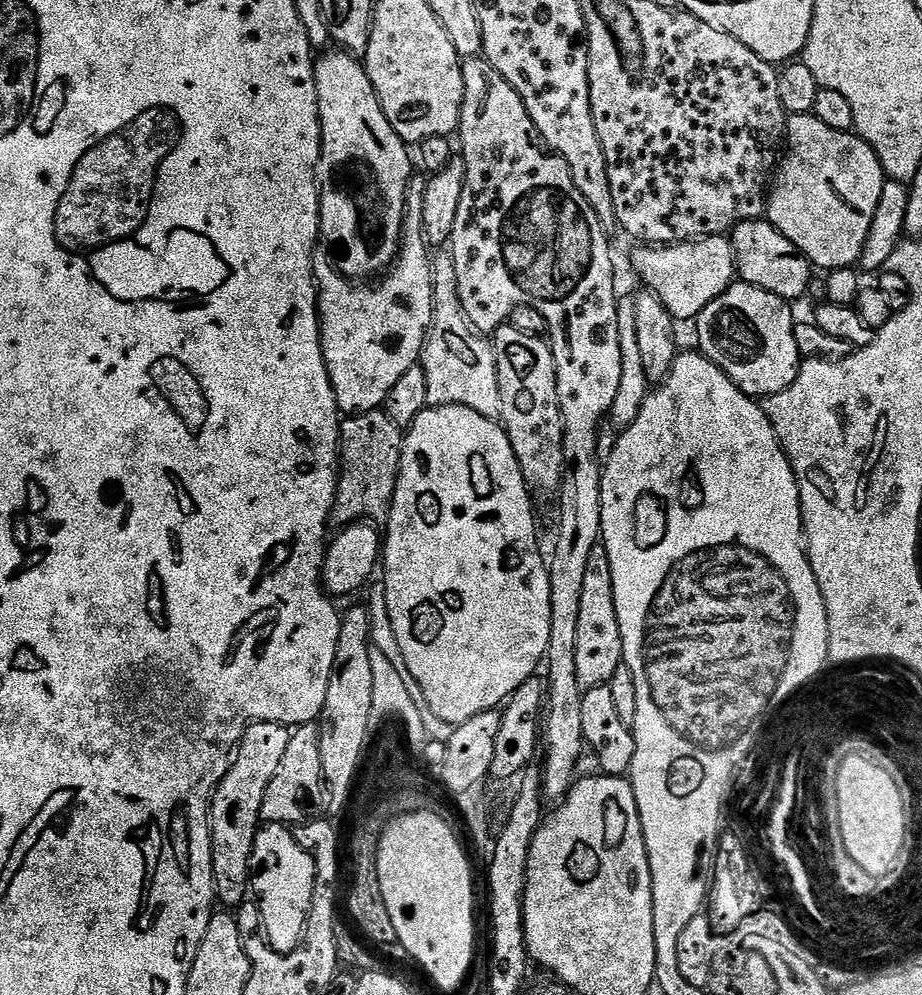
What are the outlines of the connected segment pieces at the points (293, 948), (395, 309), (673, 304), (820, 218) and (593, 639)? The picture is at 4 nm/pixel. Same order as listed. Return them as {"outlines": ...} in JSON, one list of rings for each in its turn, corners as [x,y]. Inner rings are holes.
{"outlines":[[[[268,822],[261,827],[260,835],[258,837],[258,855],[255,857],[254,862],[256,865],[256,873],[253,877],[252,888],[255,895],[256,892],[259,895],[258,902],[260,904],[260,914],[266,928],[266,930],[264,930],[265,939],[268,941],[271,948],[276,952],[294,953],[307,943],[307,940],[312,932],[312,915],[316,906],[314,898],[315,896],[318,896],[318,873],[316,870],[316,860],[313,858],[312,853],[309,852],[307,848],[302,847],[301,844],[297,842],[296,835],[291,827],[280,823]]],[[[409,219],[404,230],[402,251],[394,267],[383,279],[376,282],[381,284],[376,284],[373,288],[370,286],[371,283],[357,282],[343,276],[337,270],[335,263],[327,259],[315,261],[320,341],[341,413],[355,414],[383,409],[392,391],[398,386],[398,380],[406,374],[406,370],[417,367],[421,363],[428,334],[432,331],[432,315],[436,309],[432,281],[434,256],[428,251],[430,245],[424,239],[421,221]]],[[[727,235],[710,236],[687,244],[640,246],[632,256],[632,268],[640,275],[643,287],[662,298],[662,306],[670,310],[677,322],[695,321],[714,298],[718,298],[737,279],[736,254]]],[[[789,116],[786,151],[770,184],[766,219],[817,269],[851,268],[859,261],[884,193],[884,167],[855,131],[830,130],[816,116]]],[[[602,546],[590,550],[590,562],[586,565],[586,575],[582,581],[582,603],[578,613],[578,646],[575,650],[576,673],[581,688],[603,688],[612,683],[614,674],[624,663],[622,650],[622,630],[618,626],[618,610],[614,602],[614,574],[610,570],[610,558]]]]}

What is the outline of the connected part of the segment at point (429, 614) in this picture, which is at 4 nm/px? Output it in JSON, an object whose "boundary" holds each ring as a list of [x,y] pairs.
{"boundary":[[[459,404],[458,406],[442,406],[441,408],[433,408],[431,406],[424,409],[424,412],[418,416],[414,423],[407,425],[406,435],[404,438],[403,460],[400,463],[400,477],[396,483],[396,493],[392,499],[392,507],[390,509],[390,519],[387,521],[388,532],[386,528],[386,551],[382,556],[382,564],[386,569],[388,567],[388,616],[392,619],[392,632],[396,635],[396,644],[400,647],[400,652],[404,655],[404,664],[408,667],[407,675],[416,679],[416,684],[420,687],[420,692],[424,695],[423,703],[428,703],[427,711],[437,716],[442,723],[447,726],[455,726],[457,724],[465,724],[470,722],[474,717],[481,716],[484,712],[490,712],[499,709],[501,705],[507,701],[509,696],[514,694],[514,690],[518,690],[518,686],[522,686],[537,671],[536,668],[541,667],[542,661],[548,655],[548,643],[550,642],[550,578],[548,577],[549,565],[546,563],[546,556],[540,553],[540,540],[536,537],[536,516],[532,513],[532,496],[530,485],[524,480],[524,475],[520,469],[518,458],[514,454],[514,450],[510,446],[510,438],[504,433],[503,427],[493,417],[478,414],[478,410],[470,410],[466,406]]]}

